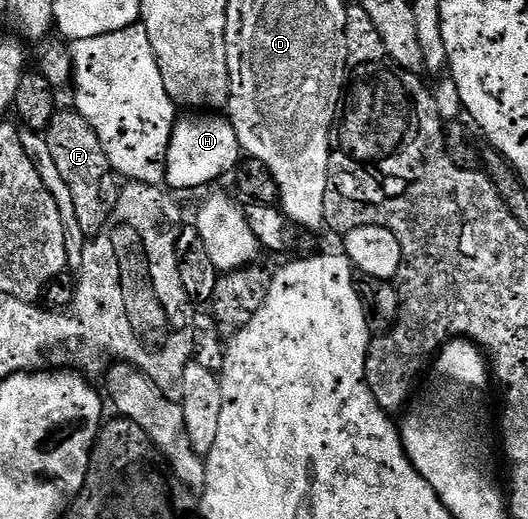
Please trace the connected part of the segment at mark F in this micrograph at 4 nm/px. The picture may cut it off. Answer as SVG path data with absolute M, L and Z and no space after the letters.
M57 111L44 129L43 136L47 148L55 158L55 168L63 175L63 180L71 190L71 200L75 202L79 227L83 227L86 235L98 233L103 223L107 223L119 192L119 178L113 172L111 163L103 151L103 143L99 143L99 135L95 135L91 123L87 123L81 113Z

